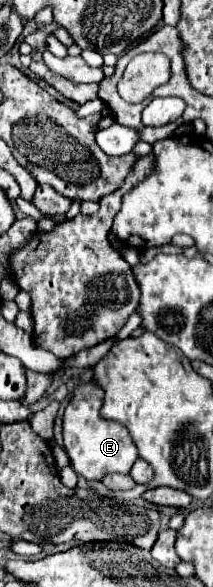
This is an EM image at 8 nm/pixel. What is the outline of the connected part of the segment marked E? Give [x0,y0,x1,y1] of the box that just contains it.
[63,383,137,479]

